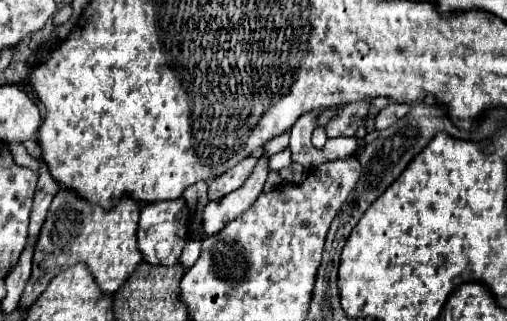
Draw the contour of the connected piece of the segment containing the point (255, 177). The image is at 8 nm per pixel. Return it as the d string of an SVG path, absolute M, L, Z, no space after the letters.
M260 157L256 169L252 175L246 179L246 183L238 189L232 191L228 197L222 197L218 201L210 201L202 213L204 217L204 235L216 235L228 221L240 217L262 193L264 181L268 177L268 157Z

